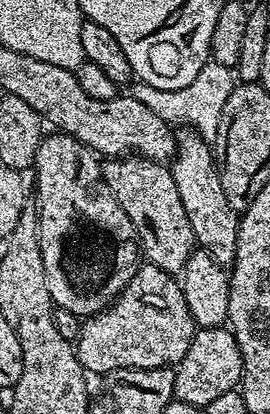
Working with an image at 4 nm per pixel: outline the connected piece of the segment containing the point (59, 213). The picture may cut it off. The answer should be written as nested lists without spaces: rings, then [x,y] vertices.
[[[51,133],[43,138],[34,175],[33,191],[39,194],[41,261],[45,261],[49,297],[56,307],[69,309],[74,315],[96,315],[129,285],[140,265],[141,248],[133,225],[105,185],[100,156],[72,135]]]

